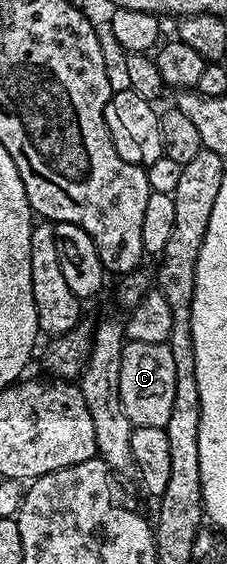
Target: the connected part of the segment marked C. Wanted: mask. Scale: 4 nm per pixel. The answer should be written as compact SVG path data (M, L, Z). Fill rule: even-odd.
M128 342L122 352L120 391L122 392L122 408L126 408L126 416L132 421L133 427L167 427L170 420L170 408L174 408L174 356L172 355L171 346L167 344Z

